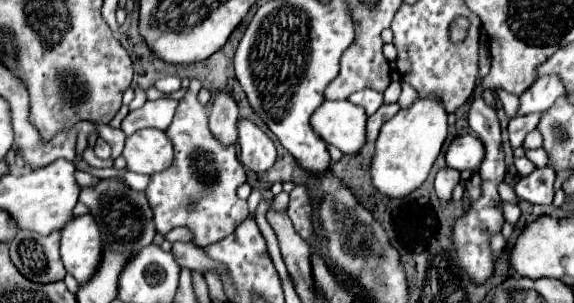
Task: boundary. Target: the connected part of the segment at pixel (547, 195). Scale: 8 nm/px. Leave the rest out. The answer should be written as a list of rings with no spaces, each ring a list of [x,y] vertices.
[[[542,167],[530,173],[528,177],[522,177],[518,185],[514,187],[516,195],[528,203],[536,205],[552,205],[554,199],[554,167]]]

